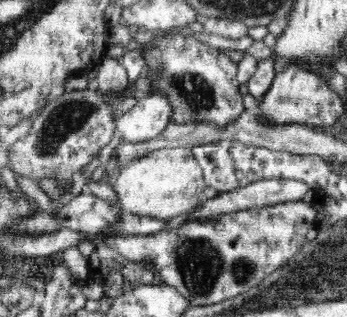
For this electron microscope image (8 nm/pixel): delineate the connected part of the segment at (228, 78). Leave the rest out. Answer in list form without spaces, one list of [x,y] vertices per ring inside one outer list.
[[[177,31],[161,36],[156,32],[151,50],[142,53],[147,66],[143,74],[161,71],[161,78],[153,82],[152,93],[165,94],[173,108],[173,124],[215,124],[225,128],[244,112],[243,95],[237,82],[238,64],[220,50],[198,42],[194,37]]]

